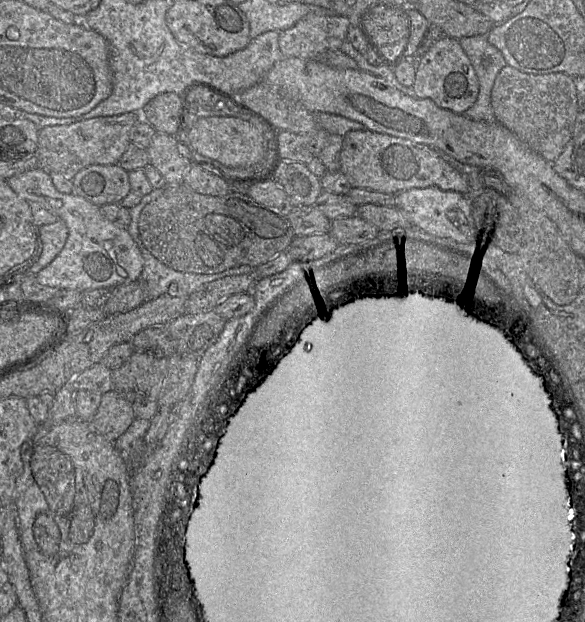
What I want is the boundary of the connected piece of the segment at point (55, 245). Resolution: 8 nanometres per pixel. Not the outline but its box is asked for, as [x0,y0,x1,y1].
[29,220,68,275]

